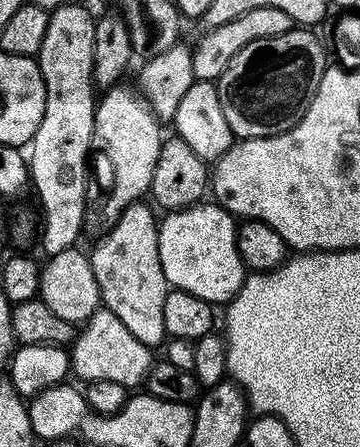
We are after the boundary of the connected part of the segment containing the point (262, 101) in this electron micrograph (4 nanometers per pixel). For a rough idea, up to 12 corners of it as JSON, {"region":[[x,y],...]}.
{"region":[[311,28],[253,40],[219,73],[236,139],[301,120],[329,65]]}

